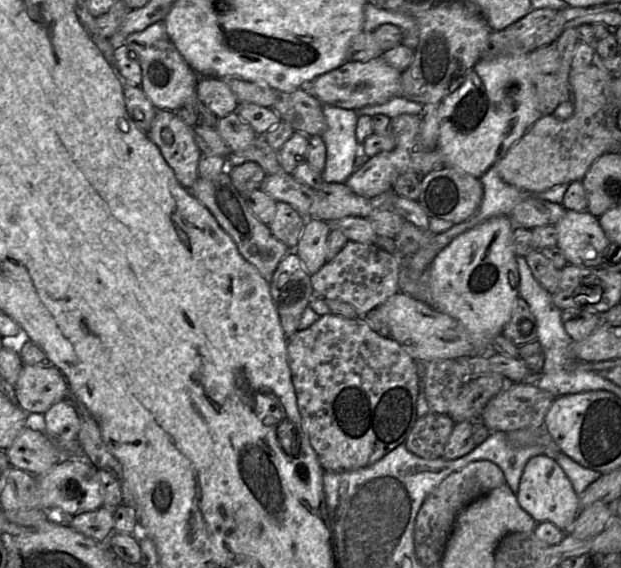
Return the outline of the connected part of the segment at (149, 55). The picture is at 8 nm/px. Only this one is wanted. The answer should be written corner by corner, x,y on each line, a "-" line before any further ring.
163,21
128,35
125,44
136,54
142,71
140,87
157,110
176,111
185,105
192,94
196,94
199,75
189,66
171,41

